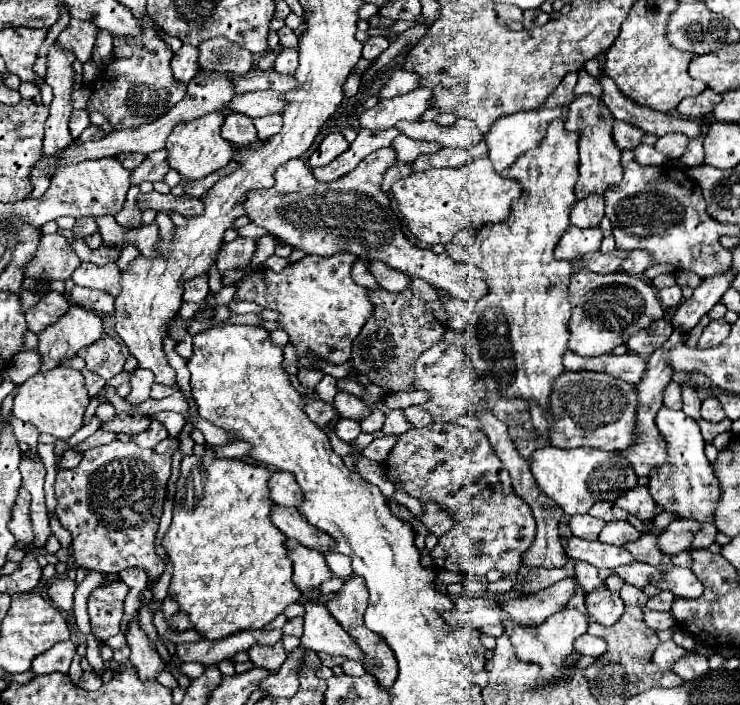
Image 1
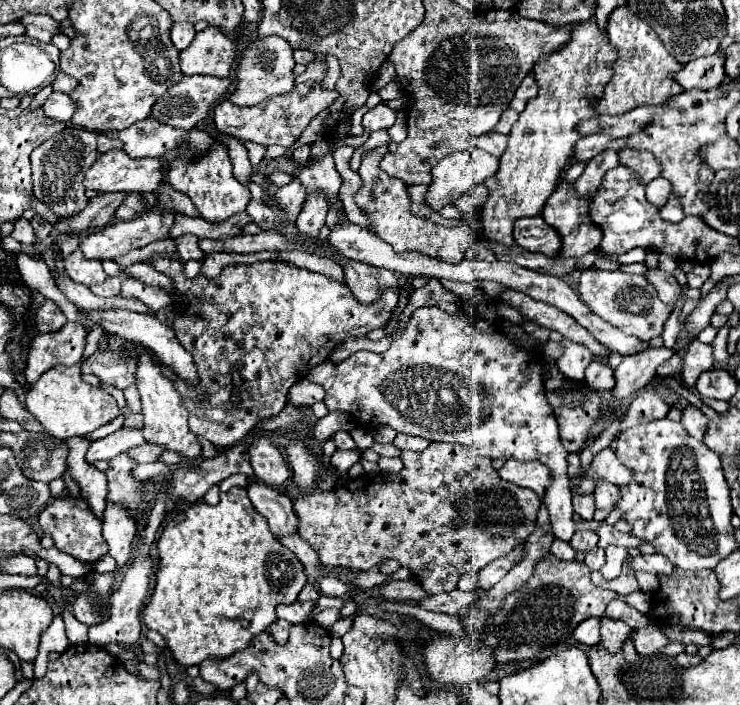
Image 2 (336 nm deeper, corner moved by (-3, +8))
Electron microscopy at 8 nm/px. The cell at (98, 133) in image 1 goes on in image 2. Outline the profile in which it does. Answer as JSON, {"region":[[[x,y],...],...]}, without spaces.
{"region":[[[68,124],[64,130],[54,134],[50,140],[46,140],[30,154],[36,198],[48,204],[60,218],[70,218],[74,214],[80,214],[88,204],[82,180],[86,170],[92,166],[96,158],[98,158],[96,132],[82,130],[80,126]]]}

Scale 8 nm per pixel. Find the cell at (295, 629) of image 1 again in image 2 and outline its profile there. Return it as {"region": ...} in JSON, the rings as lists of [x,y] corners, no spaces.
{"region":[[[276,620],[272,626],[270,626],[270,632],[272,632],[272,638],[278,642],[278,644],[284,644],[290,636],[290,622],[286,620]]]}

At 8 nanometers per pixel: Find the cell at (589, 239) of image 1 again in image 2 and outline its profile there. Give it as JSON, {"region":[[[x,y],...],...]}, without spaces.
{"region":[[[542,216],[518,218],[514,224],[514,240],[520,248],[544,256],[556,256],[562,250],[562,236],[554,226],[548,226]]]}

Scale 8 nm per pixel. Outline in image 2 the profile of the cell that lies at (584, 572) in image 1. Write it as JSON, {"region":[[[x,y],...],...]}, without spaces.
{"region":[[[554,540],[552,542],[552,550],[550,550],[558,560],[574,560],[576,558],[576,550],[566,544],[566,542],[560,542],[560,540]]]}

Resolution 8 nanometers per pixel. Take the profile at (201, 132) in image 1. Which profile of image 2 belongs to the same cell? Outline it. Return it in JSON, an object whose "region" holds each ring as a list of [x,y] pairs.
{"region":[[[218,140],[212,142],[210,150],[204,150],[202,154],[196,154],[194,158],[186,158],[184,154],[174,156],[166,164],[166,178],[168,178],[168,182],[176,190],[180,190],[186,196],[190,196],[190,200],[198,208],[200,216],[206,218],[208,222],[224,222],[232,214],[244,212],[246,210],[246,204],[252,200],[250,190],[246,186],[242,186],[234,178],[232,166],[230,166],[228,148],[222,142],[218,142]]]}

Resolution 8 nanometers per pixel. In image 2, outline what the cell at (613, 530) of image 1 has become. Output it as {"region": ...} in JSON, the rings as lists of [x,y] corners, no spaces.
{"region":[[[596,482],[596,490],[594,490],[594,498],[596,498],[596,508],[600,510],[612,510],[618,502],[618,494],[620,488],[610,484],[610,482]]]}

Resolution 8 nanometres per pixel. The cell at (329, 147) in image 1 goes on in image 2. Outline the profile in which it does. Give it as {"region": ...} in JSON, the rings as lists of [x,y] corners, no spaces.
{"region":[[[322,154],[322,156],[312,156],[314,162],[310,162],[310,166],[306,166],[306,170],[298,172],[298,178],[302,180],[302,184],[306,186],[308,192],[322,188],[328,196],[328,200],[338,198],[338,190],[340,190],[340,174],[334,166],[334,156],[332,154]]]}

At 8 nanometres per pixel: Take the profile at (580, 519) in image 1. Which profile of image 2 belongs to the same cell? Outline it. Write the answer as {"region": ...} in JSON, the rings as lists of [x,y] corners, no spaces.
{"region":[[[578,530],[570,542],[574,550],[592,550],[598,544],[598,534],[594,530]]]}

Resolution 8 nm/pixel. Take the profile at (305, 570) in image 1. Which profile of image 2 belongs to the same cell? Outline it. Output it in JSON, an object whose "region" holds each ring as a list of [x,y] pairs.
{"region":[[[250,484],[248,496],[254,502],[254,508],[268,520],[270,532],[276,538],[286,534],[296,534],[298,530],[298,516],[294,514],[292,500],[266,484]]]}

